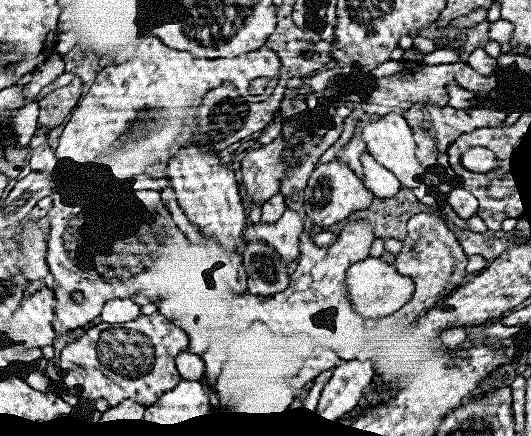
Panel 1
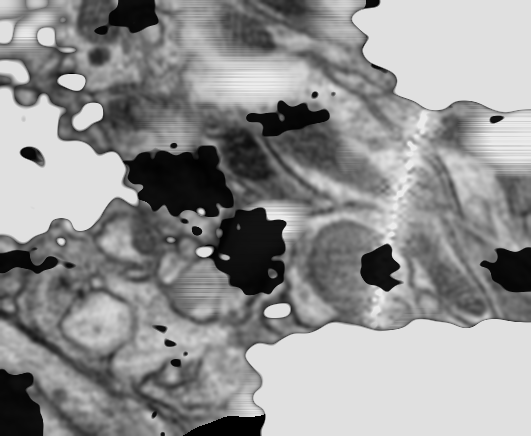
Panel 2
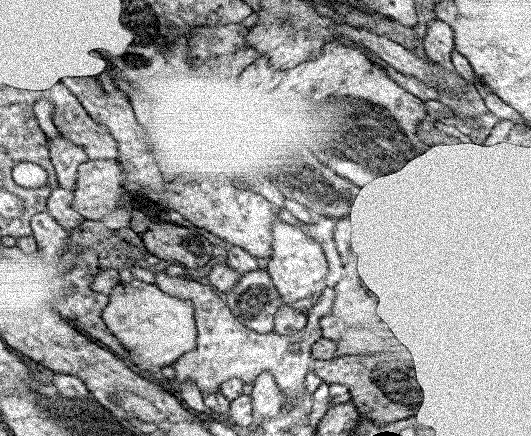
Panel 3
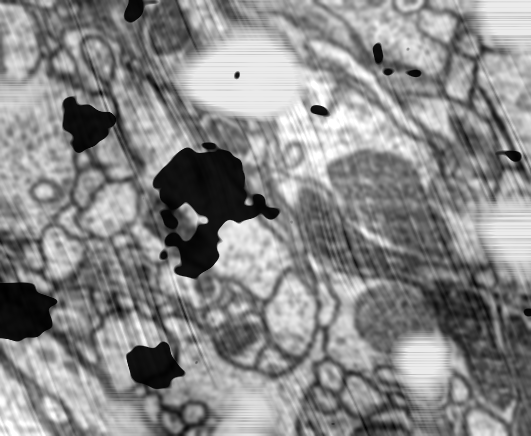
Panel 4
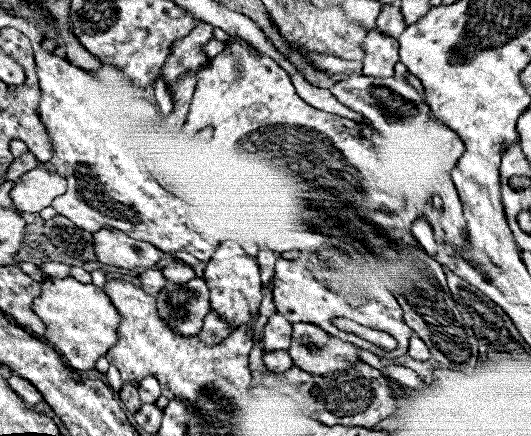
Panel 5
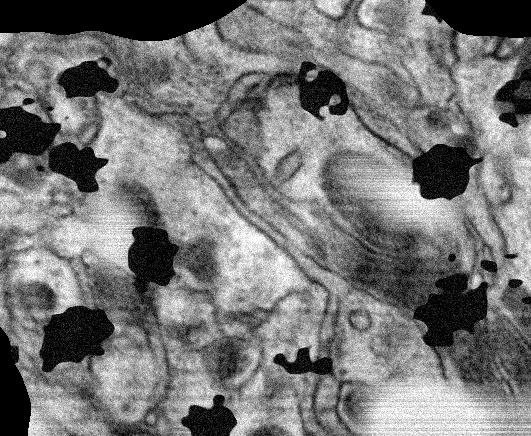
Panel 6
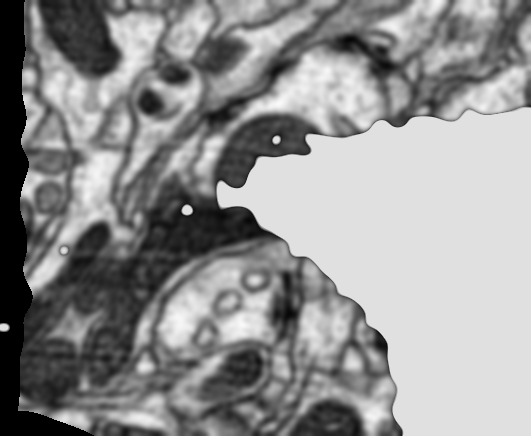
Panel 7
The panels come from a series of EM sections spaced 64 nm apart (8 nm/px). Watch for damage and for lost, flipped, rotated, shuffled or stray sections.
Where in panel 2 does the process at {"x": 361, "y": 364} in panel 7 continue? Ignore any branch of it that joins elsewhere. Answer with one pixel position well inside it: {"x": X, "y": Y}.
{"x": 231, "y": 309}

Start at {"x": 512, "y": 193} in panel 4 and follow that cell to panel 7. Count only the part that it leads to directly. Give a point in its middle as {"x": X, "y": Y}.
{"x": 115, "y": 131}

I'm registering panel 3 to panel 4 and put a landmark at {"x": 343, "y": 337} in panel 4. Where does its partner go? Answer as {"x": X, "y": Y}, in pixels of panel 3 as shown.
{"x": 351, "y": 295}

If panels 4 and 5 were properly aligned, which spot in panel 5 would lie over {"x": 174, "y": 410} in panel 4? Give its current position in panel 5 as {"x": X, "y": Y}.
{"x": 133, "y": 385}

